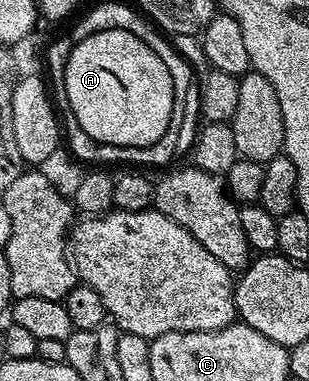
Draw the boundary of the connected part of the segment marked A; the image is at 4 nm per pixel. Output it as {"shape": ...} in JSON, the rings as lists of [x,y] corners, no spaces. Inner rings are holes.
{"shape":[[[105,27],[92,33],[92,35],[84,35],[79,42],[74,44],[69,53],[66,63],[63,65],[63,73],[61,76],[63,82],[63,91],[67,94],[66,110],[73,117],[77,117],[77,125],[81,125],[81,129],[85,129],[85,133],[89,133],[89,137],[94,143],[101,143],[104,147],[152,147],[157,141],[161,141],[161,137],[165,133],[165,129],[169,129],[169,121],[173,117],[173,77],[169,73],[169,69],[165,69],[165,61],[161,61],[161,57],[157,57],[157,53],[149,45],[145,45],[145,41],[141,41],[141,37],[137,37],[133,33],[129,33],[125,29],[117,29],[116,27]]]}

